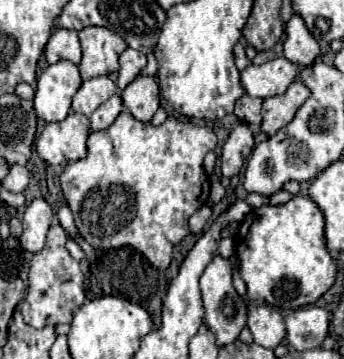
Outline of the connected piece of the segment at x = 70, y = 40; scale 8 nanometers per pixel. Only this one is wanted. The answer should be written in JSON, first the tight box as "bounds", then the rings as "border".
{"bounds":[44,27,82,63],"border":[[[58,27],[58,29],[50,35],[50,41],[48,41],[48,45],[46,45],[44,55],[46,55],[46,61],[48,61],[48,63],[58,63],[58,61],[62,61],[62,59],[68,59],[68,61],[72,61],[72,63],[80,63],[82,51],[80,51],[78,31]]]}

